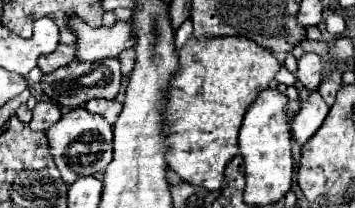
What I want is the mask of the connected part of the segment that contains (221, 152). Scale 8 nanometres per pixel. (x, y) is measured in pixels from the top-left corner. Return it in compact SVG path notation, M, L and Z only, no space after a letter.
M190 37L178 57L182 71L172 81L166 109L170 135L166 163L186 183L218 191L226 163L238 155L238 129L248 105L270 85L282 65L270 49L262 49L246 37L216 37L210 41Z

